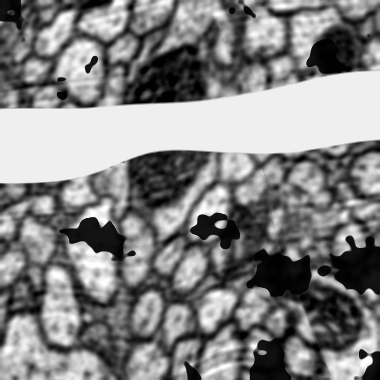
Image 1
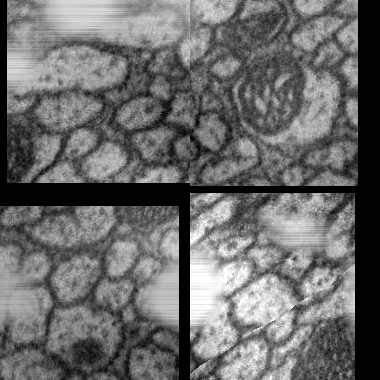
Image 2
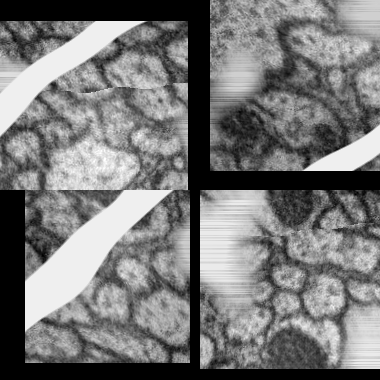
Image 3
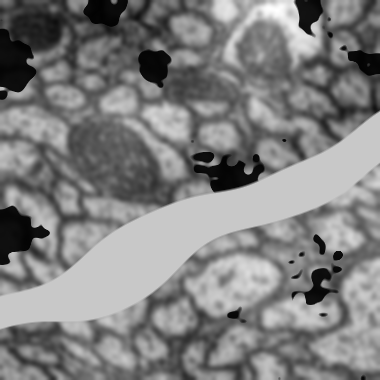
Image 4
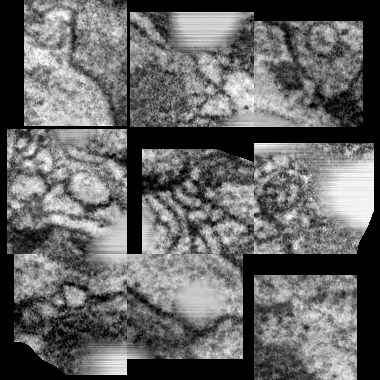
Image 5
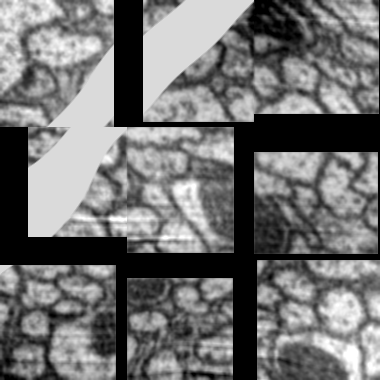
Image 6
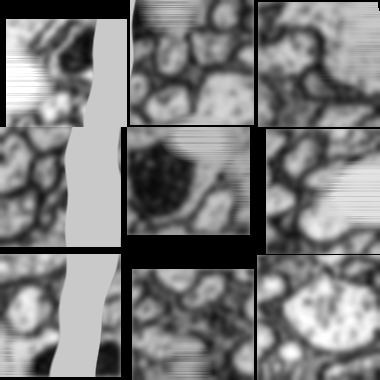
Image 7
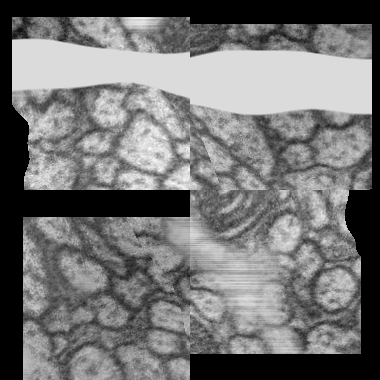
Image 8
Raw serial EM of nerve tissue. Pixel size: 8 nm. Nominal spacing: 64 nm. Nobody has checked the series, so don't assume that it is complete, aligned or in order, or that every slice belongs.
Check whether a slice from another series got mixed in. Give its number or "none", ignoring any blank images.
5

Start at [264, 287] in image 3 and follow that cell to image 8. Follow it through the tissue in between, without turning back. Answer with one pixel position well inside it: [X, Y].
[247, 322]

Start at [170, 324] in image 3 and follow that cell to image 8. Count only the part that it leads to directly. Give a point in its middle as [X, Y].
[144, 144]

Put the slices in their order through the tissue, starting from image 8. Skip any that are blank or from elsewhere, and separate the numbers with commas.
8, 2, 1, 4, 6, 7, 3

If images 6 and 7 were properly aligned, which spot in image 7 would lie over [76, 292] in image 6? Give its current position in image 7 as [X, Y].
[359, 246]

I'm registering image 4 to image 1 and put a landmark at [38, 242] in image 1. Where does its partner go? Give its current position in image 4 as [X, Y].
[245, 344]

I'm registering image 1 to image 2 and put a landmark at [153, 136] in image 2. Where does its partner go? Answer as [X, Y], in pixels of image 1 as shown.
[166, 332]

